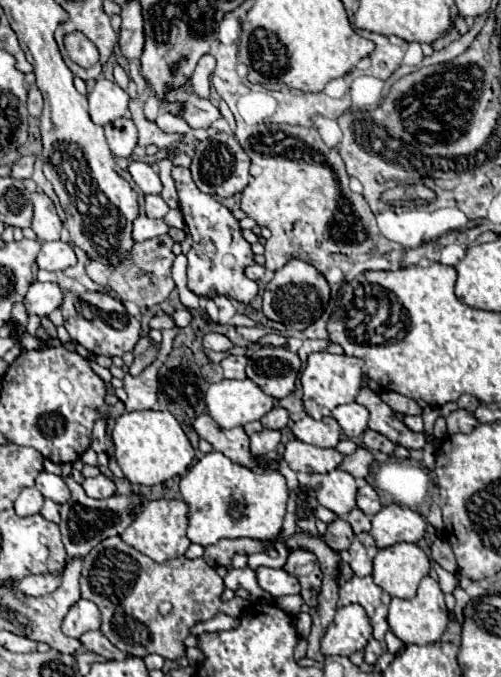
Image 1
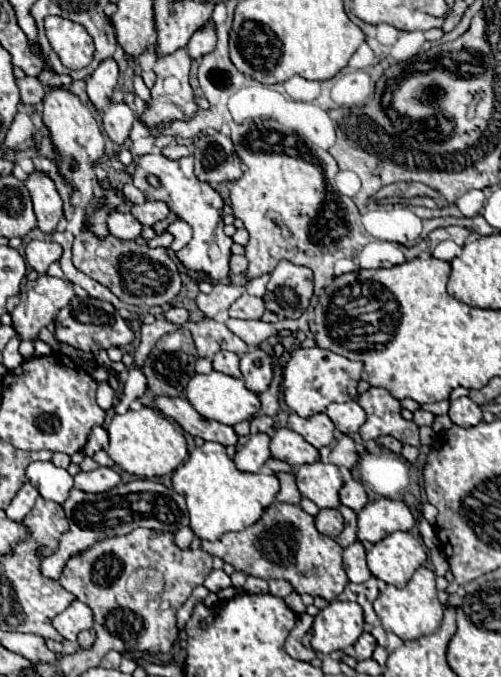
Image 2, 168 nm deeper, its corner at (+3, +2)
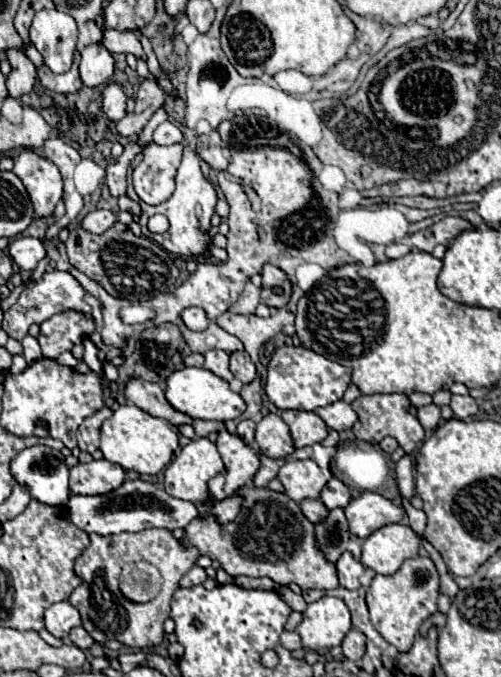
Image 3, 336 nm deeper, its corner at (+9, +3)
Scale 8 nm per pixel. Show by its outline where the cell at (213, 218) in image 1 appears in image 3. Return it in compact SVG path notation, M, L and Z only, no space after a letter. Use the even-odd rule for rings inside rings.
M184 147L182 163L180 163L178 173L176 173L176 191L174 191L174 195L172 195L168 201L164 201L164 203L160 203L160 205L156 205L156 207L144 203L144 201L134 193L134 189L132 189L130 173L132 173L132 169L134 169L142 159L143 154L138 153L138 155L132 159L130 167L128 167L128 197L134 199L134 201L138 201L140 207L142 207L142 217L140 217L142 235L148 237L148 239L152 239L152 241L156 241L158 245L162 245L166 251L170 251L170 253L174 253L174 255L182 255L182 257L208 257L208 247L210 247L210 235L208 235L208 231L210 231L210 227L212 227L212 225L210 225L210 219L212 219L214 207L216 207L216 191L214 191L212 183L206 181L204 175L202 175L202 171L200 171L200 157L196 155L196 151L192 151L190 147ZM156 213L166 215L168 221L170 221L170 229L168 229L166 233L162 233L162 235L154 235L154 233L150 233L148 227L146 227L148 219L150 219L152 215L156 215Z

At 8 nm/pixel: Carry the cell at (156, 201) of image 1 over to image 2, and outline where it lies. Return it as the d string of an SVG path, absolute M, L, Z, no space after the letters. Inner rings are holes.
M124 184L124 188L122 188L122 194L124 194L124 198L126 200L130 200L132 204L142 204L142 202L146 202L146 198L144 198L144 194L134 186L134 184Z

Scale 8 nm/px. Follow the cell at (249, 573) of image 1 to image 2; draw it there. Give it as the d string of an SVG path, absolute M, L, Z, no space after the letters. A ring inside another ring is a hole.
M212 570L212 572L206 576L204 586L206 586L210 592L218 592L218 590L222 590L222 588L232 586L232 582L230 582L230 576L228 576L224 570Z

